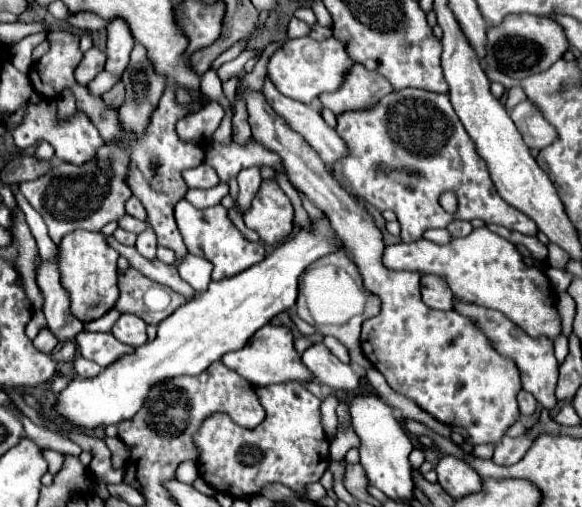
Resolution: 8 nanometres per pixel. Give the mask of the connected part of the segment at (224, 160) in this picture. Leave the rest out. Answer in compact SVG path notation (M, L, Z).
M253 137L245 145L239 145L235 141L231 141L229 145L209 143L205 153L205 163L209 163L217 171L223 183L227 183L231 177L237 177L241 169L253 165L267 165L279 173L285 173L281 157L277 157L277 153L273 153L265 145L261 147Z

